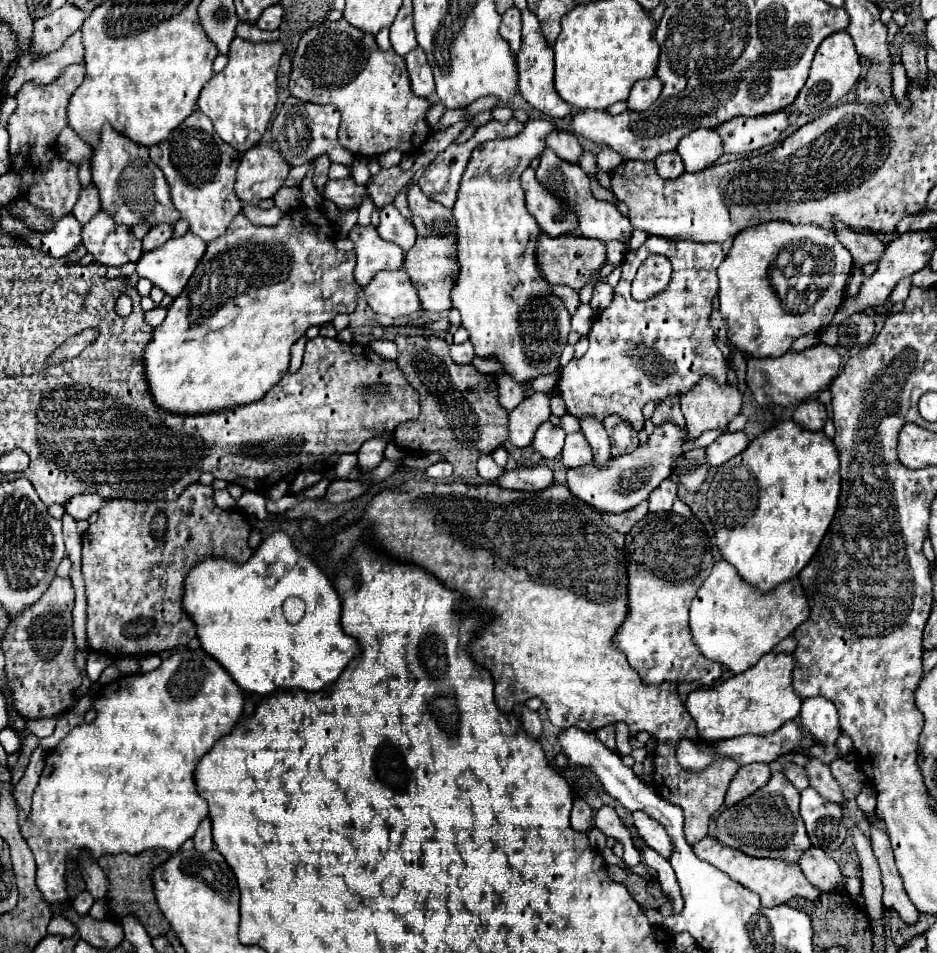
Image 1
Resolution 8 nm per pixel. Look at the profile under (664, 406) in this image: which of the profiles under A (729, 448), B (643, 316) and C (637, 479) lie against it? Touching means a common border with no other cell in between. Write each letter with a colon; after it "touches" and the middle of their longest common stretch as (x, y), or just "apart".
A: apart
B: touches (668, 396)
C: touches (673, 422)

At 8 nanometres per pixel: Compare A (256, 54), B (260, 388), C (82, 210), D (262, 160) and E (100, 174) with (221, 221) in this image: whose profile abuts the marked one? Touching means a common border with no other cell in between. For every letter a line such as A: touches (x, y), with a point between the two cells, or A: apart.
A: touches (217, 133)
B: touches (226, 228)
C: apart
D: touches (235, 181)
E: touches (166, 181)

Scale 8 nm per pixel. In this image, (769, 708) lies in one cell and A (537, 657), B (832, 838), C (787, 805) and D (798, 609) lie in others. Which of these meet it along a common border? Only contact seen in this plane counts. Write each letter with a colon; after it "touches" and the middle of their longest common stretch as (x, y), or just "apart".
A: touches (693, 721)
B: apart
C: apart
D: touches (754, 664)

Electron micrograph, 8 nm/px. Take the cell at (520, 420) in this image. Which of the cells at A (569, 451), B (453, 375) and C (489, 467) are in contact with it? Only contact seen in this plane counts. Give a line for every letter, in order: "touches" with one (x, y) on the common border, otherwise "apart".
A: apart
B: touches (507, 426)
C: apart

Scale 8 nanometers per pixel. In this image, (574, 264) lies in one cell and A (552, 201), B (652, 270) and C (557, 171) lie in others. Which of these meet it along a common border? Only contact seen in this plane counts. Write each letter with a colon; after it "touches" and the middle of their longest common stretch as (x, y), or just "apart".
A: touches (561, 234)
B: apart
C: touches (594, 238)

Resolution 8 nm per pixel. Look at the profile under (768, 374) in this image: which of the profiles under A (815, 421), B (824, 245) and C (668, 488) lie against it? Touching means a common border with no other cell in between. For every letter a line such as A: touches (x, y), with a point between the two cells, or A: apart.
A: touches (804, 400)
B: touches (768, 357)
C: apart

